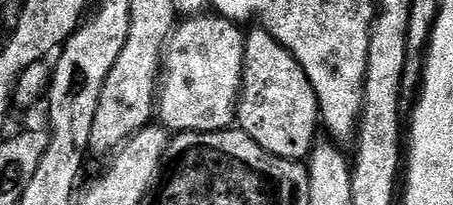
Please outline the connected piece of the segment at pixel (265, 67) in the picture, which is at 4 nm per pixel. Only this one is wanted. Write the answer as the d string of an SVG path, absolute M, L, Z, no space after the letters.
M261 27L251 28L246 33L246 50L242 67L242 90L238 98L236 114L237 128L249 135L253 141L273 157L283 157L289 161L302 161L316 143L314 131L320 123L318 100L314 89L308 83L304 71L296 59L286 50L268 30Z

